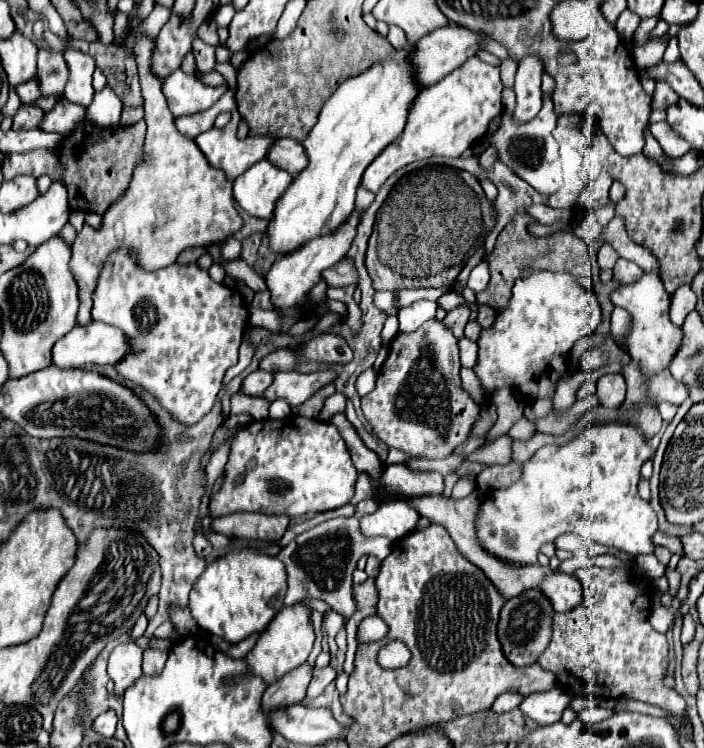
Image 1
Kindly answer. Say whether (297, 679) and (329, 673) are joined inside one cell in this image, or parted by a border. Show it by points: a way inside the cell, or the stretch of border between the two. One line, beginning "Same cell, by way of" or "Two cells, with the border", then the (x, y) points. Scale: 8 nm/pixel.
Two cells, with the border (303, 703), (309, 683), (312, 681), (313, 678), (313, 669)

